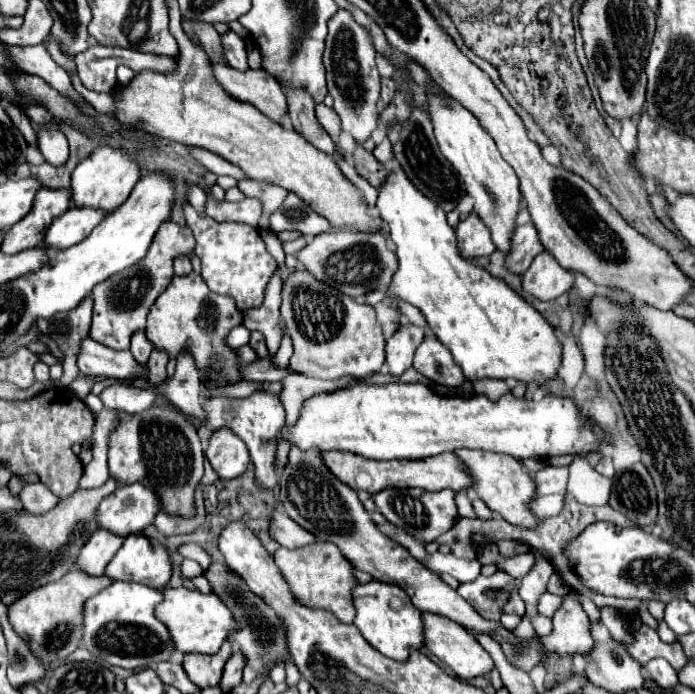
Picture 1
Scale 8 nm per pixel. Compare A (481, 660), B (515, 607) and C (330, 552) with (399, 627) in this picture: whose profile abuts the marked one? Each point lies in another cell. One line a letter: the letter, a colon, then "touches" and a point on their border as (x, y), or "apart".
A: touches (422, 630)
B: apart
C: touches (352, 603)

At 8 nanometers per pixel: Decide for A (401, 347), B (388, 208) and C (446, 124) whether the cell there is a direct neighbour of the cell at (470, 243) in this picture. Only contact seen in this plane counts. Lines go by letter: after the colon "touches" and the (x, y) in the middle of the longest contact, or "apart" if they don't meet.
A: apart
B: touches (458, 250)
C: touches (486, 227)

